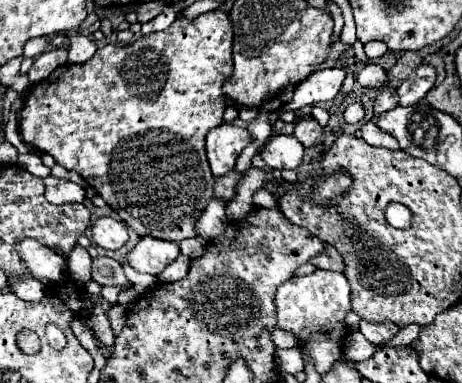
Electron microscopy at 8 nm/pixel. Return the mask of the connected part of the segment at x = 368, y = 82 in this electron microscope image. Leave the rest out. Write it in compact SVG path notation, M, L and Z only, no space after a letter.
M368 62L358 74L356 74L357 82L365 88L374 88L374 86L382 86L386 82L386 70L382 66L378 66L376 62Z

